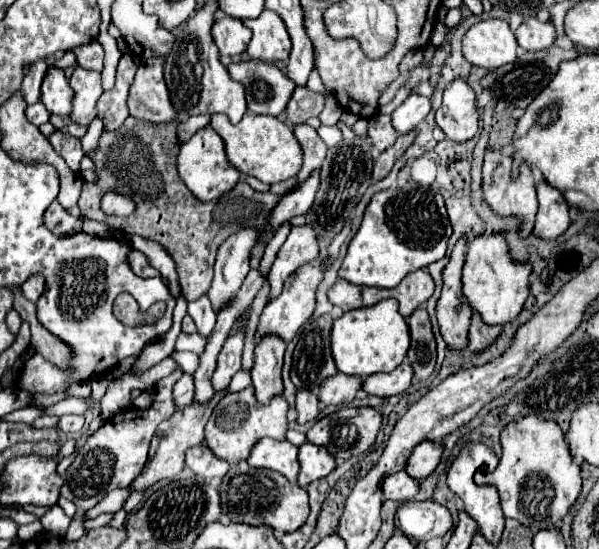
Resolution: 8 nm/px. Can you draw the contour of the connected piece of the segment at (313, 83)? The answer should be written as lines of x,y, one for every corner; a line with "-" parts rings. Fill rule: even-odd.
315,67
312,69
310,76
308,77
306,87
316,93
330,94
330,91
323,85

